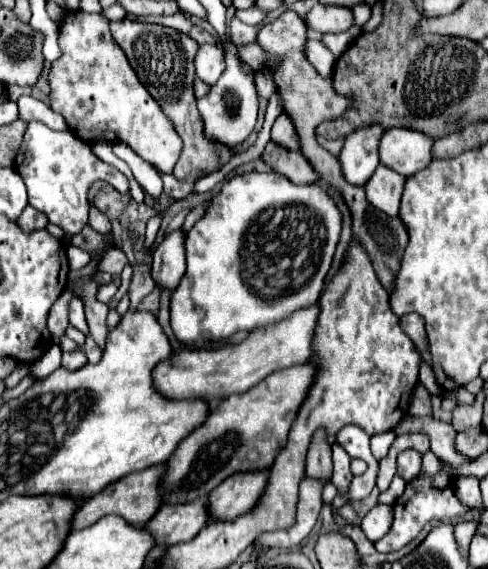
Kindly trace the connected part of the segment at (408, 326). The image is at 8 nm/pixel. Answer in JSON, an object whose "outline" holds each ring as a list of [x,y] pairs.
{"outline":[[[402,316],[400,318],[402,330],[412,338],[412,342],[422,350],[422,356],[428,360],[428,350],[426,350],[426,336],[424,336],[424,322],[420,316]]]}

